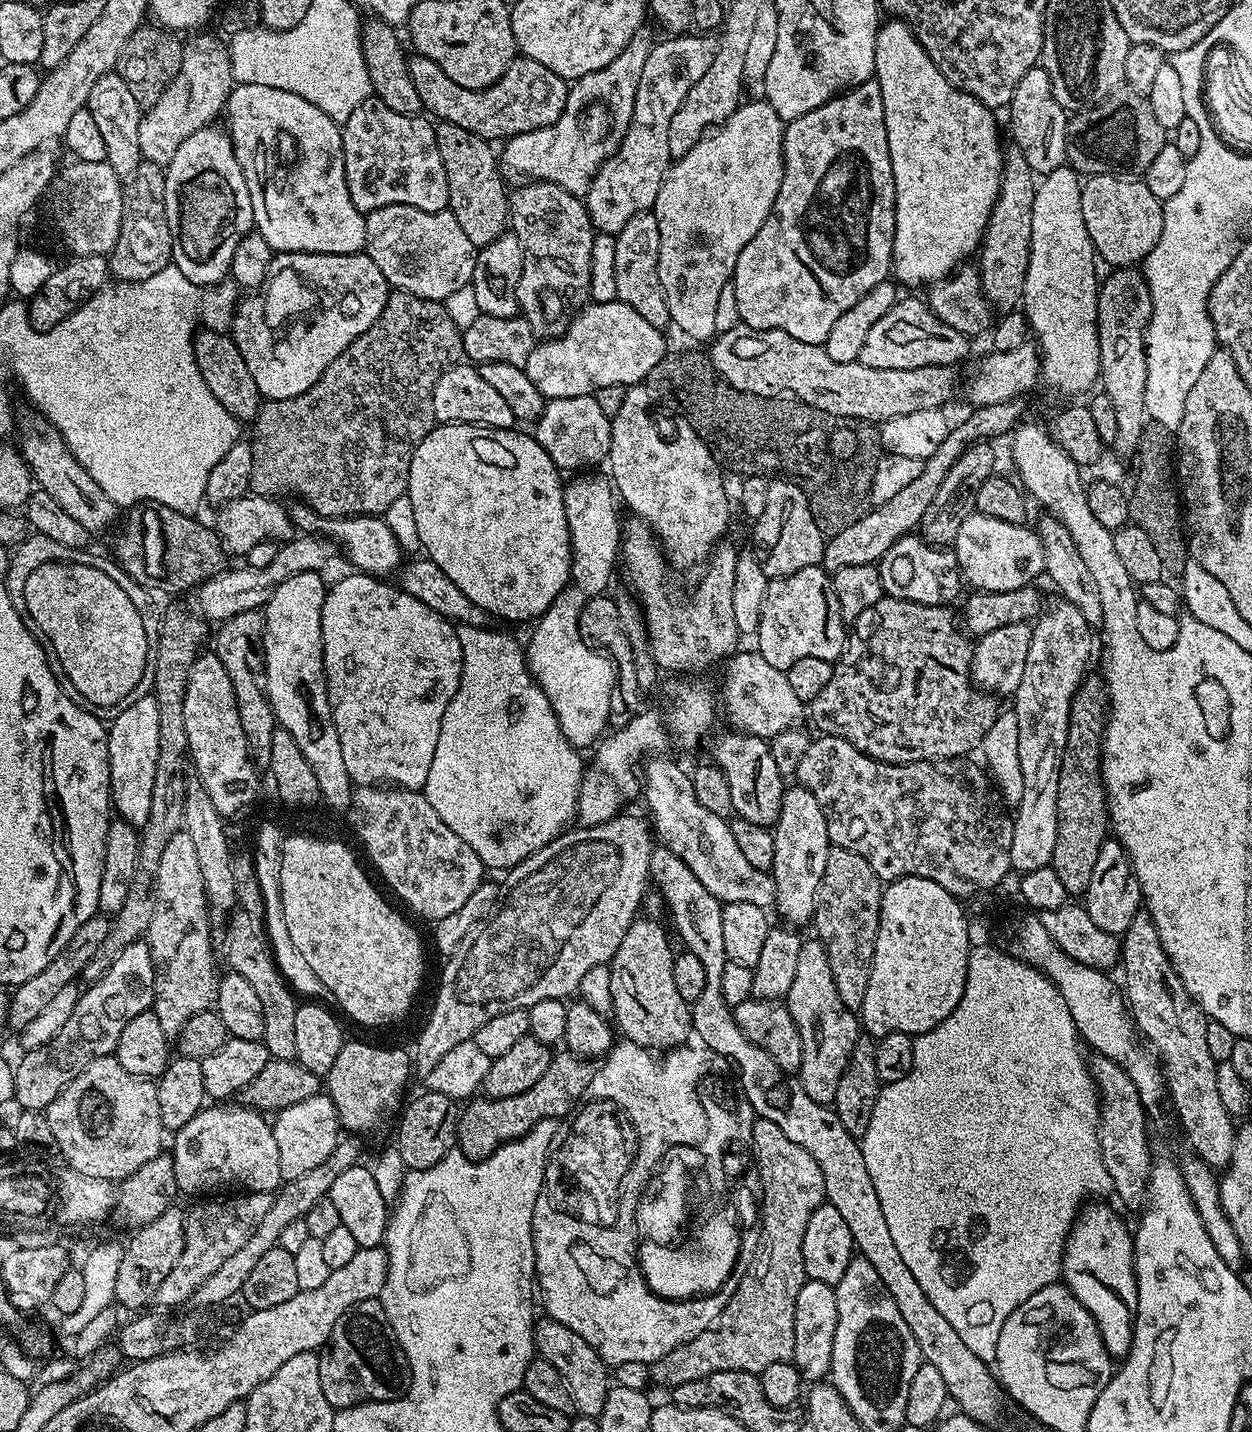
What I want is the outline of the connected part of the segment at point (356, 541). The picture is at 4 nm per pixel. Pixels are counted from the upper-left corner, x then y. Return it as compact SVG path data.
M303 502L293 503L290 508L293 525L304 534L323 534L331 538L339 547L344 547L348 560L353 564L357 573L377 578L388 576L401 567L402 549L398 546L398 538L386 526L386 522L380 516L341 516L339 518L325 518L319 516L314 509L309 508Z

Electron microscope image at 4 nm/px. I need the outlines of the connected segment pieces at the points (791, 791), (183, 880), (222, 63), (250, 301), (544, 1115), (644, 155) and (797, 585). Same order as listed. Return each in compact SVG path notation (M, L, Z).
M799 786L785 787L782 810L776 819L772 837L774 838L774 862L770 875L776 887L774 912L784 919L781 921L785 925L811 925L816 915L818 886L822 882L822 873L826 871L826 854L830 847L830 841L826 830L826 814L822 814L822 806L818 806L818 798L814 798L814 794L810 794L810 790Z
M188 831L174 834L164 847L154 891L154 918L150 918L146 937L156 967L151 1011L155 1012L168 1037L175 1038L194 1014L202 1014L213 1007L218 979L216 964L212 961L214 925L202 882L202 866L198 862L194 838L190 838Z
M219 35L216 36L196 36L192 41L187 41L184 44L182 70L178 70L174 82L170 82L170 86L166 86L166 90L158 98L158 102L154 102L154 106L147 108L141 115L138 126L138 146L143 159L167 166L170 158L174 158L174 150L178 150L178 146L182 146L182 142L186 142L186 138L190 138L190 134L194 134L194 130L209 127L215 121L212 119L219 112L221 115L225 111L228 96L234 87L234 81L230 70L228 44Z
M363 251L351 252L350 254L318 254L317 252L281 252L269 264L268 277L263 285L264 300L255 300L255 295L248 294L244 301L236 304L236 313L232 315L232 326L230 335L233 342L238 346L238 350L242 354L242 358L246 358L246 367L250 370L250 375L254 377L254 383L257 384L261 397L264 400L281 400L282 398L294 398L298 394L302 394L306 390L310 390L310 386L314 386L314 382L318 382L322 378L322 374L326 370L326 366L330 366L330 362L334 362L334 358L338 358L338 354L342 354L350 346L350 342L354 342L362 334L366 334L366 330L370 330L370 326L374 326L374 322L378 322L378 318L382 314L382 310L386 306L390 289L386 278L382 278L382 270L378 270L378 266L374 266L374 262Z
M560 1050L553 1055L550 1066L546 1066L546 1074L542 1074L542 1078L538 1078L536 1085L526 1090L526 1094L497 1100L469 1099L463 1105L464 1112L462 1108L456 1121L456 1148L469 1158L483 1158L501 1144L523 1136L540 1120L559 1121L560 1116L567 1117L583 1101L586 1086L590 1086L592 1081L593 1071L593 1061L584 1060L570 1051Z
M672 34L659 44L653 43L650 54L646 58L646 66L642 66L642 78L638 78L638 94L634 98L634 112L630 118L630 126L618 146L618 150L605 162L598 170L598 174L592 179L592 185L588 187L586 193L586 203L588 206L588 217L592 220L593 229L609 234L615 234L634 218L634 214L647 212L655 205L658 198L660 184L664 181L664 173L670 167L673 159L668 145L668 135L670 134L670 118L682 106L686 94L694 90L694 82L710 70L710 62L714 60L717 37L712 34Z
M820 566L807 568L783 578L769 579L754 648L766 658L766 662L770 662L770 666L783 672L794 666L798 658L836 662L844 652L844 628L846 621L834 594L831 575Z

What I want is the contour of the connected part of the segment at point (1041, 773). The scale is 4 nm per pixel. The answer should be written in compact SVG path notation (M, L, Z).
M1061 600L1062 602L1056 603L1051 610L1045 609L1035 621L1032 629L1032 636L1030 642L1029 653L1026 654L1025 669L1023 670L1023 676L1019 683L1018 690L1013 693L1012 696L1012 710L1016 714L1018 720L1018 757L1020 761L1020 769L1022 769L1022 777L1024 783L1024 789L1022 791L1022 800L1016 807L1014 812L1014 837L1011 842L1010 858L1013 871L1023 874L1030 870L1038 870L1044 867L1049 867L1052 863L1054 854L1055 839L1058 836L1058 820L1057 820L1057 800L1058 800L1058 781L1059 771L1062 766L1062 755L1065 754L1067 731L1069 730L1069 716L1072 704L1076 699L1076 692L1080 688L1081 682L1087 675L1088 662L1092 654L1092 648L1094 646L1094 640L1092 638L1092 632L1094 632L1092 625L1086 622L1086 618L1082 615L1082 612L1076 604L1073 604L1069 600Z

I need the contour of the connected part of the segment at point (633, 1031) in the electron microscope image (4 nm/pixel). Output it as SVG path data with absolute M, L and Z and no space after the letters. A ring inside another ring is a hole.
M637 918L626 930L622 946L618 946L610 961L610 1012L615 1027L624 1031L623 1039L649 1050L679 1048L687 1045L693 1035L690 1005L674 986L673 955L674 947L667 934L658 925Z

